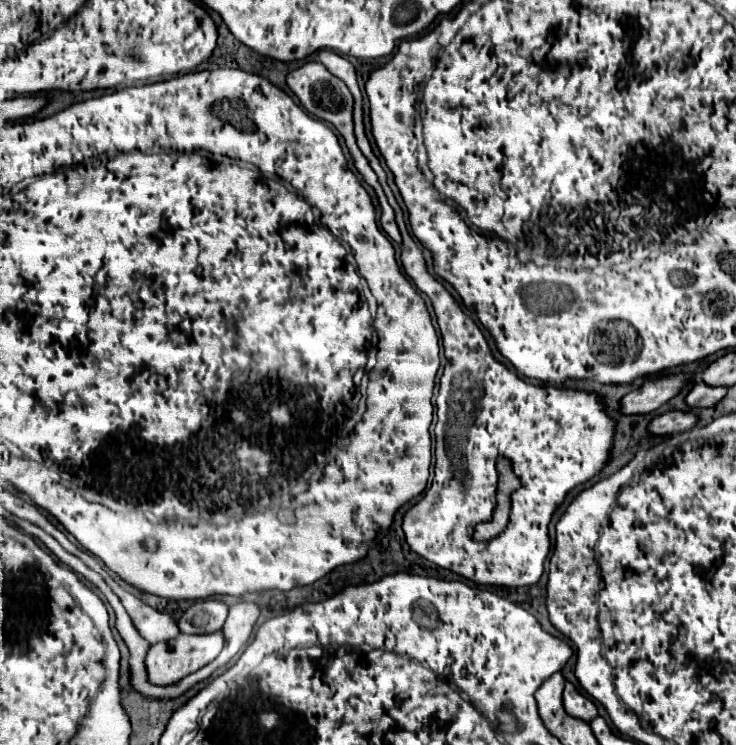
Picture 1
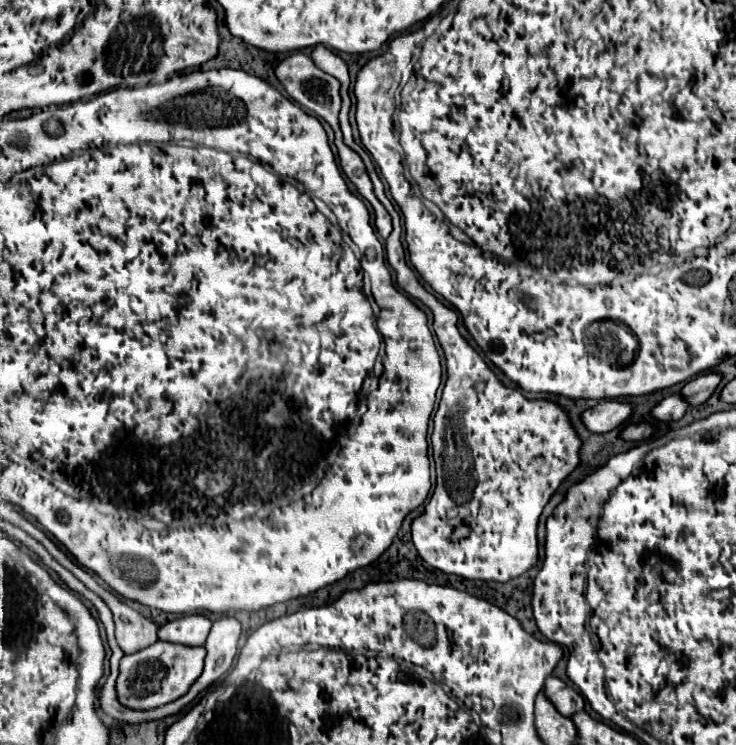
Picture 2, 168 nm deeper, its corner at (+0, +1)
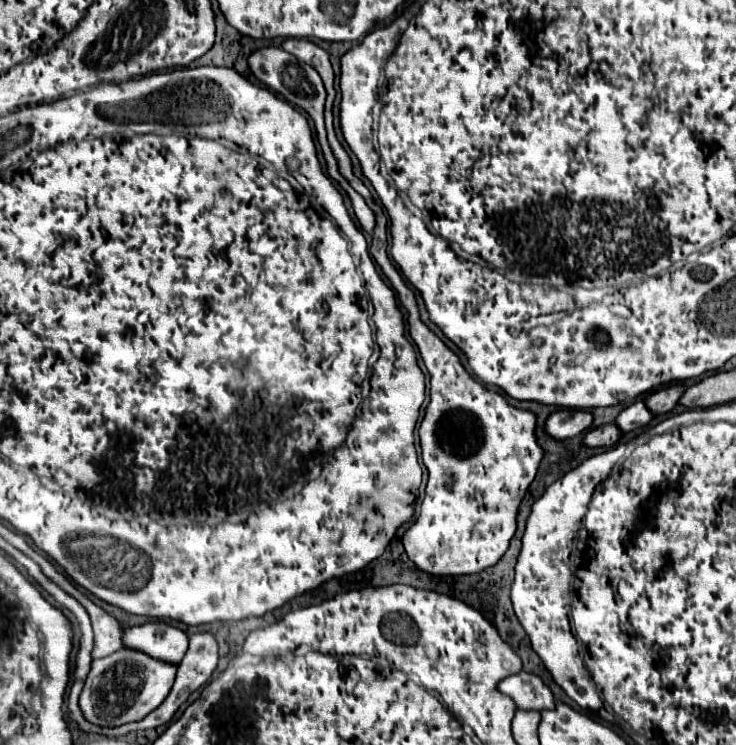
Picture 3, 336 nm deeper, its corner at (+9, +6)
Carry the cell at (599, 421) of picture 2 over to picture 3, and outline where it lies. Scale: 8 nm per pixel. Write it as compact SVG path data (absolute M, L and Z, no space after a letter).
M557 410L549 416L545 430L557 440L567 440L573 436L579 436L581 432L589 430L593 424L593 414L587 410Z

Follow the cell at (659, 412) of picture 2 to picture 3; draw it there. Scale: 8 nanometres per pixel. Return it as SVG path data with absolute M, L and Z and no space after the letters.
M637 400L635 404L627 406L619 416L617 416L617 426L623 430L623 432L631 432L639 426L645 426L649 424L651 420L655 418L655 414L651 414L651 410L647 410L647 404L643 400Z

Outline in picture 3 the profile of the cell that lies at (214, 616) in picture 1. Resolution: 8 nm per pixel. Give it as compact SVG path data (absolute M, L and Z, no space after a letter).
M151 620L141 626L127 628L123 642L127 648L141 650L149 656L155 656L173 664L181 662L181 658L189 648L189 636L183 630L163 620Z

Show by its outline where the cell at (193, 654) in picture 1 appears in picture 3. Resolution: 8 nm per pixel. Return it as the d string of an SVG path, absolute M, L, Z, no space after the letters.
M121 648L119 652L93 662L79 698L79 706L95 724L121 726L127 722L137 722L167 698L171 692L171 682L175 682L175 674L177 664L171 666L169 662L159 662L159 658L151 658L141 650Z

